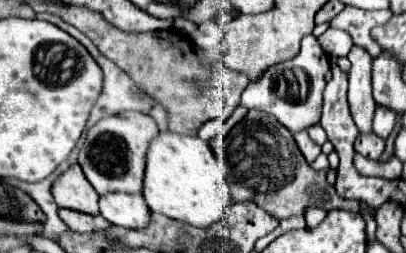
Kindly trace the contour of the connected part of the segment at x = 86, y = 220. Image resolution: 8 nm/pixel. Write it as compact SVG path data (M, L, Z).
M58 209L58 215L66 223L66 227L76 233L96 233L110 227L110 223L100 215L86 215L72 209Z

